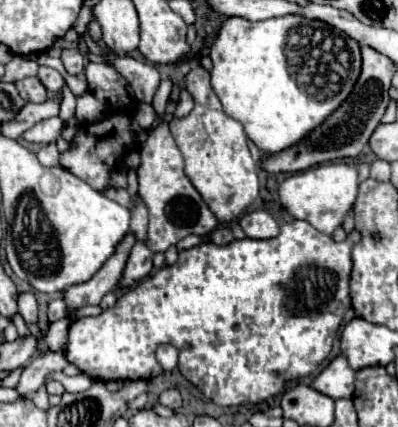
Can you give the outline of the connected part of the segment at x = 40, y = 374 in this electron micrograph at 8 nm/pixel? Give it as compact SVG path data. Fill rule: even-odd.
M44 349L42 355L36 355L24 369L20 375L20 381L16 385L16 391L24 397L32 397L38 387L42 387L48 379L50 373L54 371L62 371L68 365L68 359L64 353L54 353L50 349Z

